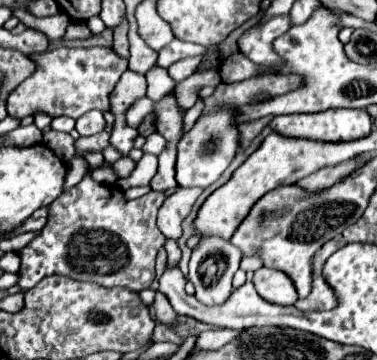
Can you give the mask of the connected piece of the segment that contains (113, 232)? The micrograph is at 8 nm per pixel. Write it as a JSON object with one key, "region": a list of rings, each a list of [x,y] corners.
{"region":[[[88,172],[80,184],[60,194],[48,206],[46,226],[18,252],[22,260],[18,270],[20,290],[30,290],[50,274],[96,282],[108,288],[120,286],[134,292],[150,288],[156,278],[156,252],[166,240],[156,226],[156,214],[164,198],[164,192],[150,190],[136,200],[124,200],[122,190],[94,182]]]}

